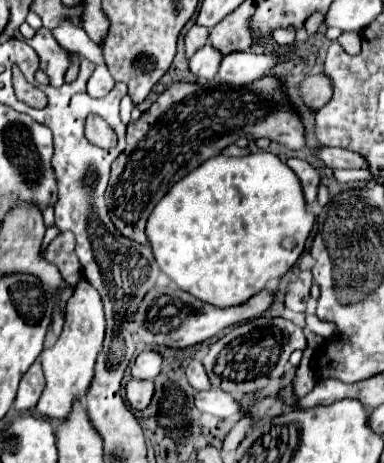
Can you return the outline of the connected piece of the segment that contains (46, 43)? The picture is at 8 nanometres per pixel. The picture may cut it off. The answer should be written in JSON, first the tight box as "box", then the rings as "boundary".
{"box":[26,27,70,86],"boundary":[[[42,27],[36,31],[36,34],[31,39],[26,40],[27,44],[30,44],[38,58],[40,58],[40,68],[48,74],[50,78],[50,84],[52,86],[62,86],[64,84],[64,74],[70,66],[70,52],[64,50],[56,39],[52,32]]]}

